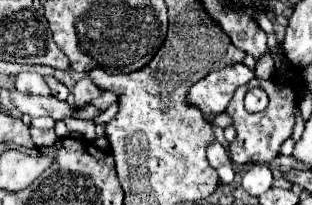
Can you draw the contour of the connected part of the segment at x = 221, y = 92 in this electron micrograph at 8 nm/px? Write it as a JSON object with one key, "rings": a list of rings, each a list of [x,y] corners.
{"rings":[[[238,62],[232,66],[226,66],[220,72],[212,72],[200,82],[192,86],[188,92],[188,102],[198,106],[202,114],[222,114],[228,106],[234,90],[254,78],[254,68],[248,68],[246,64]]]}

